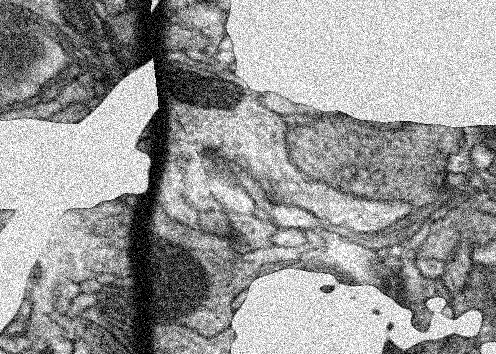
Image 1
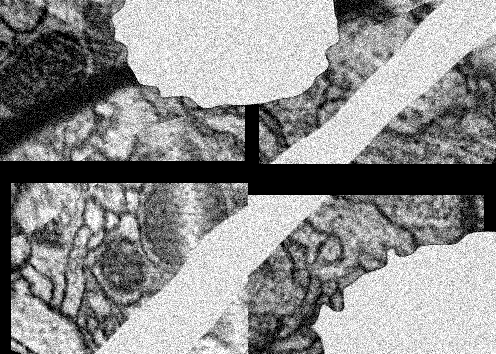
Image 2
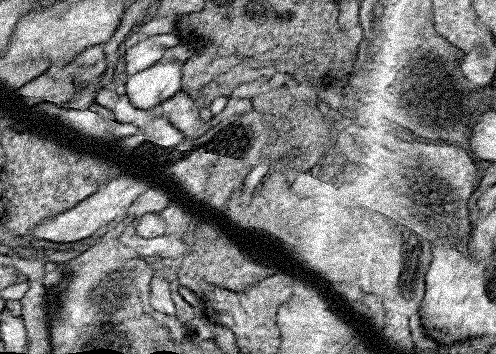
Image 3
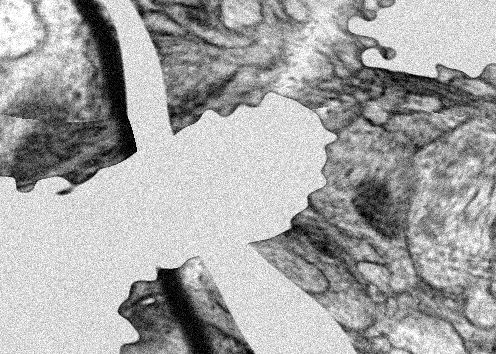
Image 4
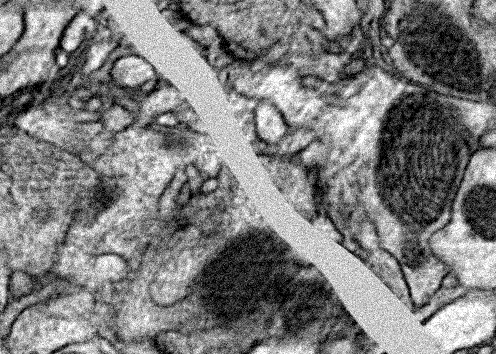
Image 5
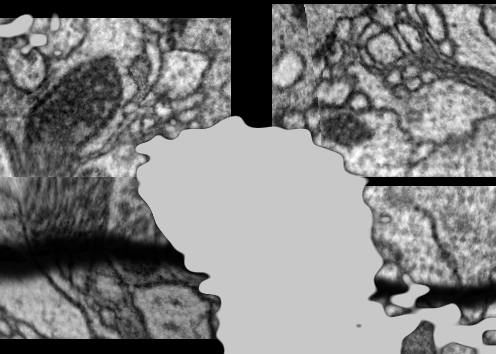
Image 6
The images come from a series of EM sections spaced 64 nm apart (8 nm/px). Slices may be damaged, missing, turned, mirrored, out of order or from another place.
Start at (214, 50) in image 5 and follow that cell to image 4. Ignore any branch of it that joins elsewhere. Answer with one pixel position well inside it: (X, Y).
(241, 81)

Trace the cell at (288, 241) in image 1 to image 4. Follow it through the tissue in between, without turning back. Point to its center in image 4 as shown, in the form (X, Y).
(379, 275)

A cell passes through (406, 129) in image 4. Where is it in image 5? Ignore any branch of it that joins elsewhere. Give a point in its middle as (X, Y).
(88, 130)

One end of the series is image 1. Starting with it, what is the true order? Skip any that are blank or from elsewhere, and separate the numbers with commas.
1, 3, 2, 6, 5, 4

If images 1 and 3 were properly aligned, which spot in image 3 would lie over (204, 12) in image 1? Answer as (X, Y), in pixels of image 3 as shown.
(207, 55)

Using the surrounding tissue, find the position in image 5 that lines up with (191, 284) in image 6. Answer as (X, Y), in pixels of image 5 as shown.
(249, 344)

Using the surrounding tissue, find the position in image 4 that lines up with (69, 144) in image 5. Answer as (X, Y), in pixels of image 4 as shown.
(428, 133)

